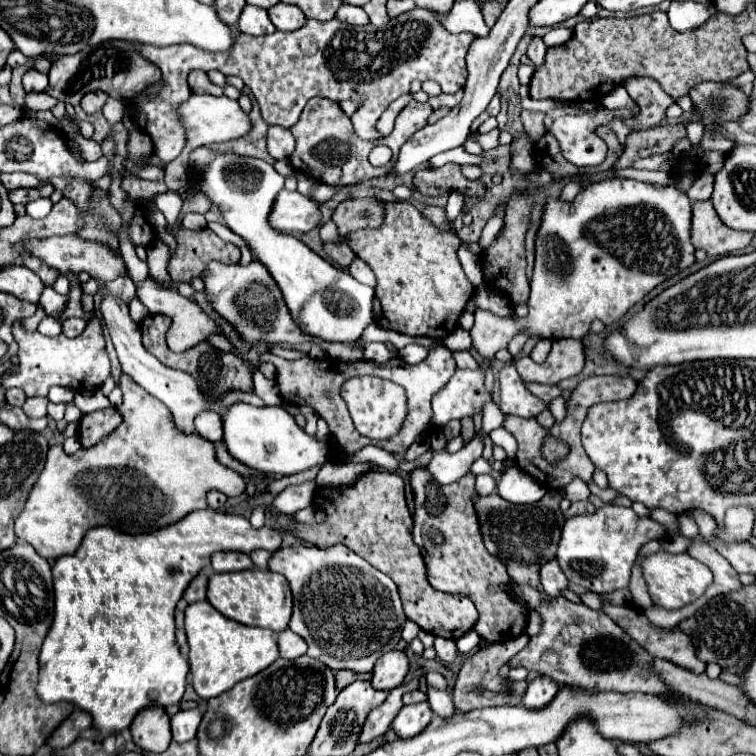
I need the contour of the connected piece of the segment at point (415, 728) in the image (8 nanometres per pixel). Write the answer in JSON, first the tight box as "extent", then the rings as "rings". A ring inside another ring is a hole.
{"extent":[393,701,433,739],"rings":[[[427,701],[415,703],[415,705],[405,705],[399,711],[399,715],[393,719],[393,731],[399,737],[409,739],[413,735],[419,735],[429,725],[431,719],[433,719],[433,711]]]}

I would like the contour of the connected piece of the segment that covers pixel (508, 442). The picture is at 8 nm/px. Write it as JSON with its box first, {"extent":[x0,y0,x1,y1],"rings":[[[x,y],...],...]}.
{"extent":[489,429,517,459],"rings":[[[493,429],[493,431],[489,433],[489,437],[491,437],[491,441],[493,441],[495,445],[499,445],[499,447],[505,449],[505,453],[507,453],[509,459],[515,459],[517,443],[515,443],[515,437],[513,437],[507,429]]]}

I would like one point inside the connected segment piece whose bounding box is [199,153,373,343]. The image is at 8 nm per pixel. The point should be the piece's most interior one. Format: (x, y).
(323, 300)

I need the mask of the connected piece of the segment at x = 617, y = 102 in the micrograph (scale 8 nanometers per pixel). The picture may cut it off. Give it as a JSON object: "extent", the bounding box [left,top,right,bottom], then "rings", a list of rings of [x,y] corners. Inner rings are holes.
{"extent":[602,86,639,116],"rings":[[[618,86],[602,98],[602,104],[607,109],[628,108],[634,116],[639,114],[639,106],[627,93],[623,86]]]}

